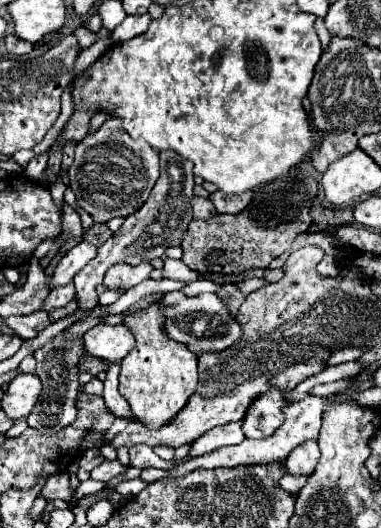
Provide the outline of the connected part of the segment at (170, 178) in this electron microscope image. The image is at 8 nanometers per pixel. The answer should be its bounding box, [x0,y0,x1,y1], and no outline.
[74,150,194,310]

